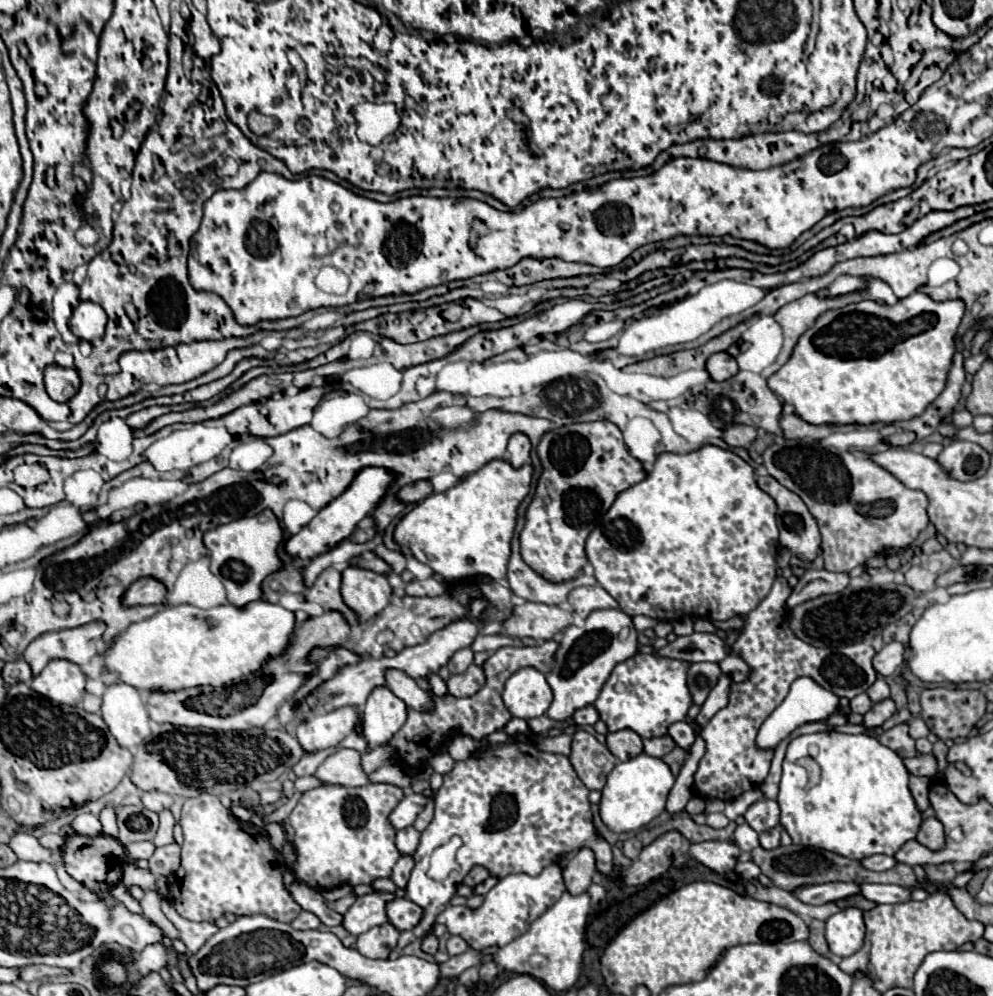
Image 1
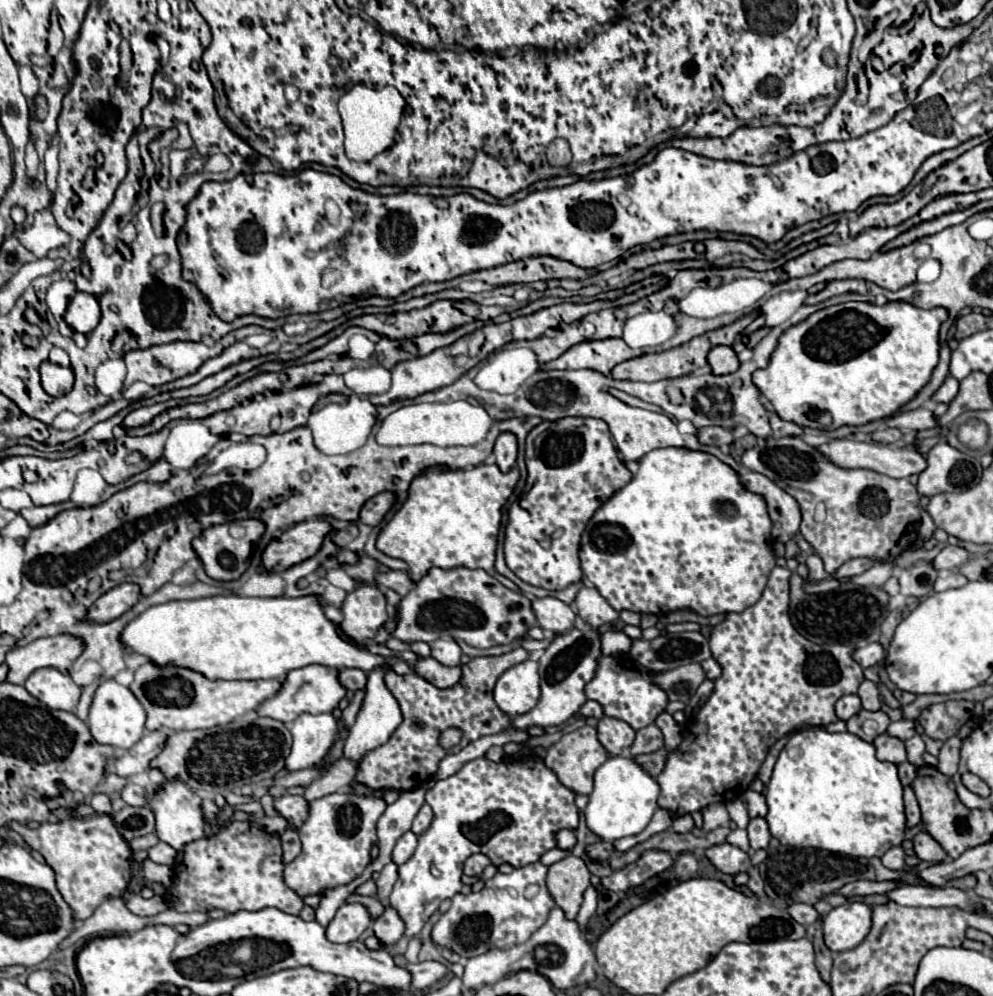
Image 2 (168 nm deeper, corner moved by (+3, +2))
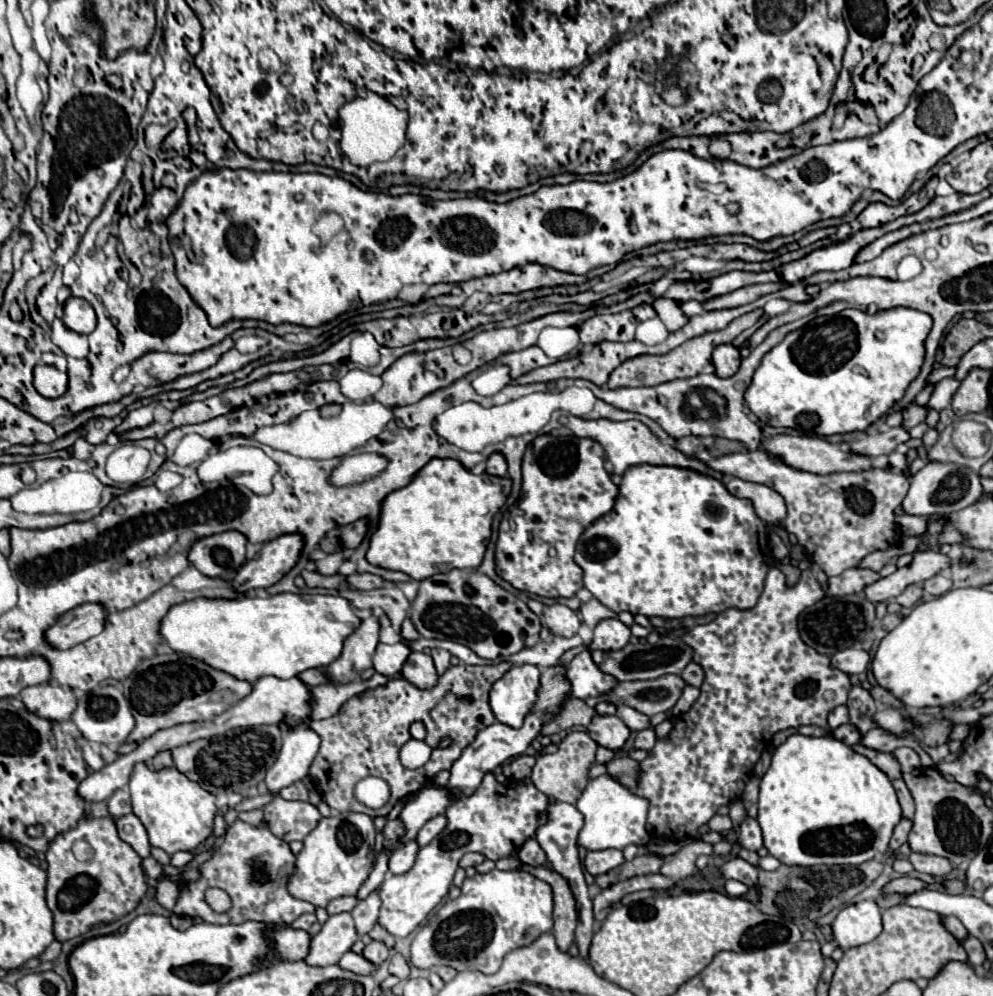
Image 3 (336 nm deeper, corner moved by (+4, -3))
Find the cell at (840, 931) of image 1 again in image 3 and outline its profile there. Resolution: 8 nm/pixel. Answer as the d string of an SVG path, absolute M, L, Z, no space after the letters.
M863 900L843 908L833 922L835 940L823 944L823 956L831 956L835 948L853 948L875 940L881 934L881 910L875 900Z

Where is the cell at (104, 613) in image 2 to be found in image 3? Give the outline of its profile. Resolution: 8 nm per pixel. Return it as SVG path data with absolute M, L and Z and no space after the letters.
M81 604L65 612L57 624L45 630L45 642L57 650L69 650L103 630L105 610L101 604Z

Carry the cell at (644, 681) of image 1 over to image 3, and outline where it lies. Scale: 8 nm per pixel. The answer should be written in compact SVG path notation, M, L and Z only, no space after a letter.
M589 650L577 654L569 662L565 676L567 676L569 684L571 684L569 698L581 698L581 700L585 700L589 696L605 694L605 692L609 692L615 686L615 678L605 674L605 672L601 672L593 664Z

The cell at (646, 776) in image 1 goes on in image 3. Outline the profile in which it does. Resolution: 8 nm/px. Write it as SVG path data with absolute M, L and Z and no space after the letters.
M607 774L599 776L587 784L587 788L583 790L575 808L585 816L585 824L579 832L577 844L589 852L591 850L607 850L607 848L623 850L629 844L645 846L651 840L651 836L645 830L649 802L645 798L639 798L625 786L621 786Z

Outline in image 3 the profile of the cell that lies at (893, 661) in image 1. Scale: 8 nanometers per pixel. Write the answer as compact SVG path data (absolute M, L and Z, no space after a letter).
M845 648L831 656L831 666L845 672L845 674L861 674L867 670L869 654L857 648Z

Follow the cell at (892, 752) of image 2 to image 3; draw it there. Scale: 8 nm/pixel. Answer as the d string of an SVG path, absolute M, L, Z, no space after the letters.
M853 744L851 748L857 754L863 754L865 758L869 758L881 772L885 772L889 776L889 780L901 778L901 766L899 766L899 762L891 754L883 754L883 752L877 752L877 750L869 750L863 744Z

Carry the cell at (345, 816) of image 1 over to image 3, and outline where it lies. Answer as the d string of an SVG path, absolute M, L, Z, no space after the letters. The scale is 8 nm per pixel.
M345 812L331 818L321 818L317 828L303 840L303 850L297 854L297 870L289 880L289 892L305 902L325 908L341 896L355 896L367 880L375 862L375 824L367 814Z

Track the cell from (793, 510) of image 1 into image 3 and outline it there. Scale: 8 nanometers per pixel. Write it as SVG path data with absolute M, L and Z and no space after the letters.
M727 478L725 488L739 498L749 498L753 502L753 508L757 516L767 522L767 524L783 524L787 516L785 500L781 494L773 492L773 488L763 486L763 484L753 484L741 478Z

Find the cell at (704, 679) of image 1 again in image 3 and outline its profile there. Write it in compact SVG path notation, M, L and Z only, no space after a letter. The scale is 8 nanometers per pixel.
M665 674L655 680L639 680L639 682L617 682L605 696L591 696L585 700L591 708L595 708L601 700L609 700L613 704L631 706L647 716L657 712L669 712L683 692L685 682L681 676Z

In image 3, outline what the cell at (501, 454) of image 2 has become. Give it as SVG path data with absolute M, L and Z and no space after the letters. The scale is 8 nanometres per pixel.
M491 454L487 458L487 474L491 476L507 476L507 464L505 464L505 458L501 454Z

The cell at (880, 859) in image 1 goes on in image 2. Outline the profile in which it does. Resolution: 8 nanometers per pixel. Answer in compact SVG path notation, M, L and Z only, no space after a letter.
M892 847L888 849L882 857L882 865L888 869L904 869L904 849L902 847Z

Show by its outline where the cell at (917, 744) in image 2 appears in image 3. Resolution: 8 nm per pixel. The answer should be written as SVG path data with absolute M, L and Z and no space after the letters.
M895 748L895 750L893 750L893 756L895 756L897 762L901 764L901 770L903 770L903 772L913 772L915 768L921 766L919 756L917 756L917 752L915 752L913 748Z

